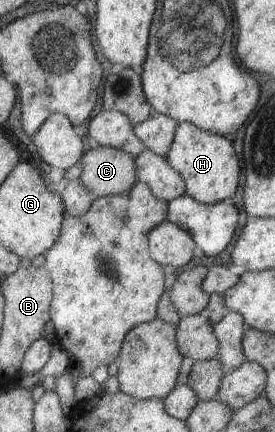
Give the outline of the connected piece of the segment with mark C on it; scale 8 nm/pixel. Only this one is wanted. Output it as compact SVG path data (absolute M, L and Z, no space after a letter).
M98 145L79 158L80 181L94 198L128 195L136 182L133 156L114 147Z

